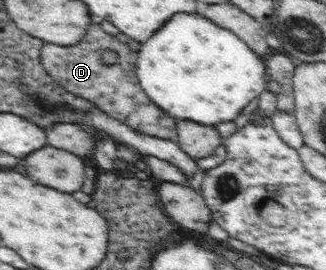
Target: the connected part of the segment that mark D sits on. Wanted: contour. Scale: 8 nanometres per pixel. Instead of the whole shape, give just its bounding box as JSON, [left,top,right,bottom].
[40,22,177,142]

